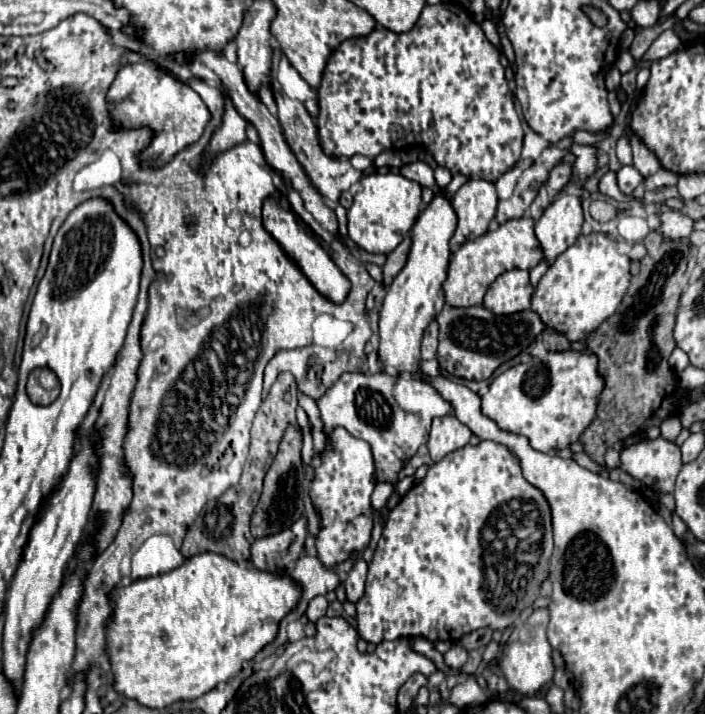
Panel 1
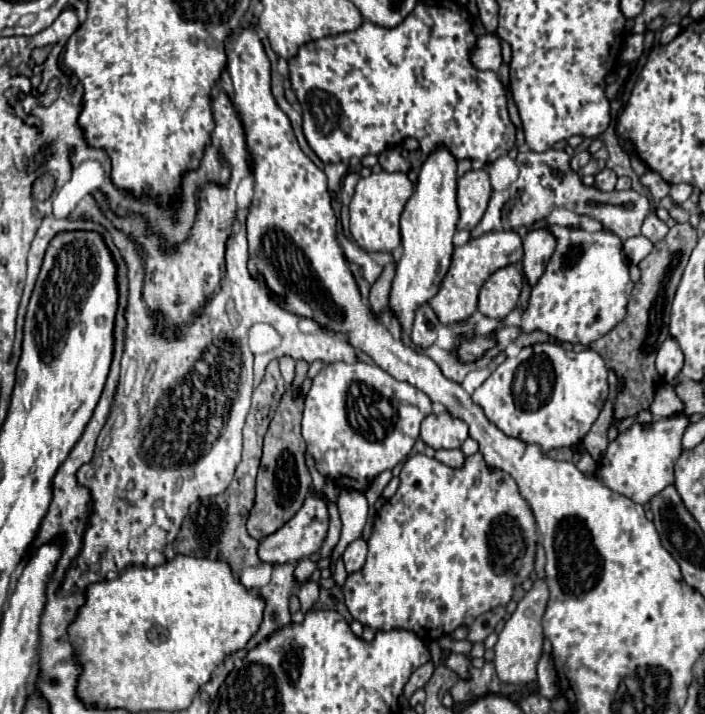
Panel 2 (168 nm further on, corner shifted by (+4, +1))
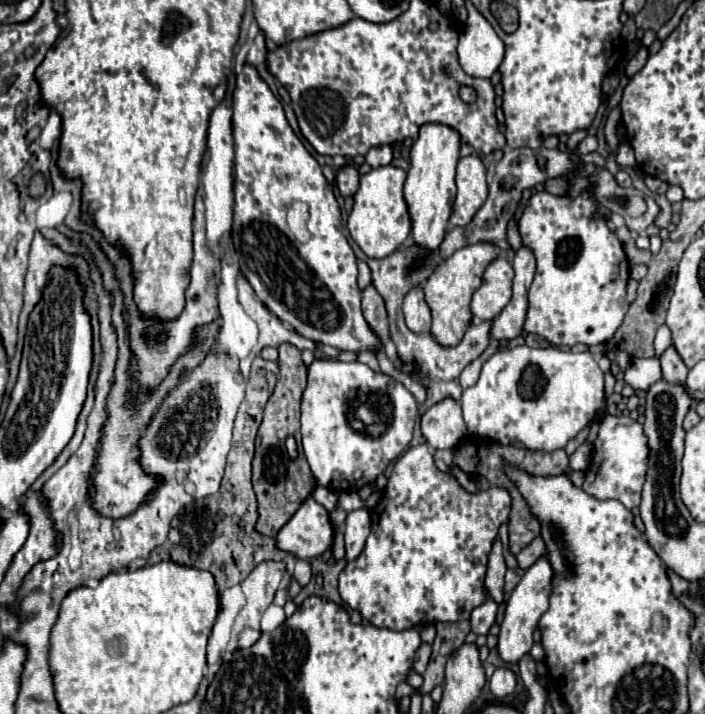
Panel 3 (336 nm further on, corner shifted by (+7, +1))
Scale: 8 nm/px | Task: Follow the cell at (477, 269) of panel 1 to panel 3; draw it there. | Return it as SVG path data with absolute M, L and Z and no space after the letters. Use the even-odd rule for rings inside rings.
M490 241L468 245L454 251L428 277L424 285L424 293L426 293L426 303L432 311L432 335L442 345L456 345L464 335L464 331L468 329L472 319L472 311L470 311L472 293L482 285L482 275L496 257L500 257L500 249Z

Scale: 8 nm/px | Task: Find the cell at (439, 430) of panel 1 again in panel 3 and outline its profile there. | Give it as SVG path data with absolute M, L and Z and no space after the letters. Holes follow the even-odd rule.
M444 399L422 415L422 435L434 449L454 449L466 437L462 409L454 399Z

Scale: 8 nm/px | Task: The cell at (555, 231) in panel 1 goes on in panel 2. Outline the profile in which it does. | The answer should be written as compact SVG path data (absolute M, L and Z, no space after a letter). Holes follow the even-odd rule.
M547 229L529 231L523 239L523 251L523 275L533 287L543 275L543 269L555 251L555 237Z

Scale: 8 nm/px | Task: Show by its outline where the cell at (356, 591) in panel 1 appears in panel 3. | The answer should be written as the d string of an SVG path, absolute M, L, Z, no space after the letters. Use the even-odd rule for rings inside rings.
M358 509L348 513L346 525L344 525L344 543L346 543L346 561L354 561L366 545L370 533L370 515L366 509Z

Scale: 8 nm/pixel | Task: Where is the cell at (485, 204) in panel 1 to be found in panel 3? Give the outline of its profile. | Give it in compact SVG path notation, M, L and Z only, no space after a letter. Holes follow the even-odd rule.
M468 155L458 161L458 173L456 173L456 199L454 199L454 211L450 221L456 227L466 227L476 211L484 205L488 195L486 185L486 169L478 155Z

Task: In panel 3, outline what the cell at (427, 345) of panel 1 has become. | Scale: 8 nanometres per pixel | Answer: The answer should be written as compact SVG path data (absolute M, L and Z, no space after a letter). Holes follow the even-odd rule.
M410 289L404 297L406 327L414 333L430 333L430 309L424 301L422 289Z

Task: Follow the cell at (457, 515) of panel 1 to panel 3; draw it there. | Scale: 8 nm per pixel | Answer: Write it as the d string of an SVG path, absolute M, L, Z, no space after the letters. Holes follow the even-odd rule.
M426 443L410 447L394 463L388 485L378 505L370 511L372 533L366 541L366 549L340 573L342 601L372 625L394 631L416 627L420 619L434 619L434 623L470 619L472 609L480 607L490 597L484 585L488 555L500 525L510 521L510 507L512 497L508 489L490 487L480 493L468 493L452 475L434 465L434 457Z

